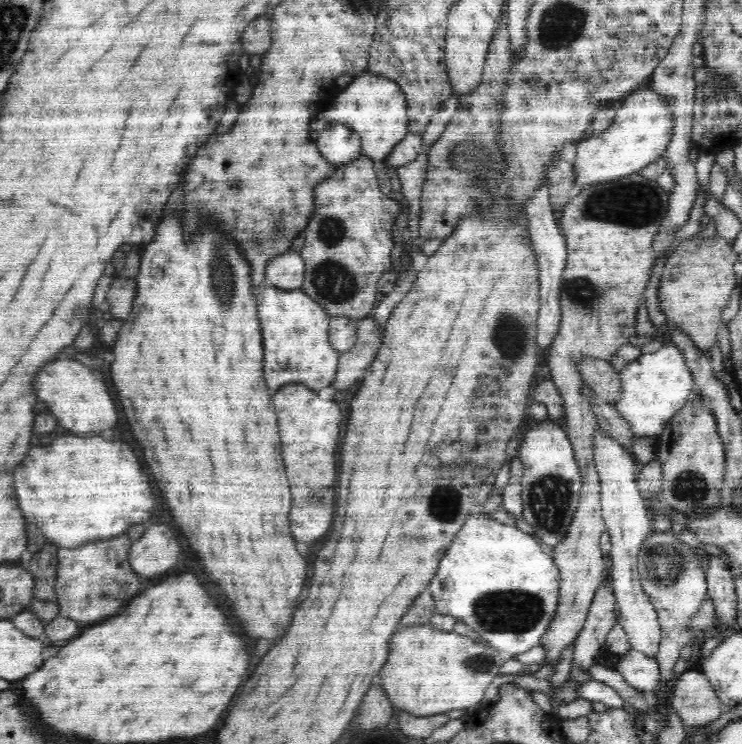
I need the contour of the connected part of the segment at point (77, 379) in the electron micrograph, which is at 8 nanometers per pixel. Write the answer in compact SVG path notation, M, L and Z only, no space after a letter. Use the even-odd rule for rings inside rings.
M54 360L46 364L32 382L32 388L40 402L46 404L46 408L52 412L52 416L58 420L60 426L64 426L70 432L102 432L116 424L118 412L116 404L106 388L106 384L94 374L94 371L84 368L82 364L74 360Z

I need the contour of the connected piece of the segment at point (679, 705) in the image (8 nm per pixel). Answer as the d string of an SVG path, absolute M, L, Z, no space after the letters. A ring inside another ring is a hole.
M686 670L673 687L671 704L683 726L706 726L726 708L702 672Z

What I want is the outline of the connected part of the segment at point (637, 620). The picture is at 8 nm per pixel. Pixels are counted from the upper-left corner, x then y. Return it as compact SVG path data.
M602 427L592 439L593 459L601 480L601 511L612 541L612 550L609 553L612 558L609 576L610 587L620 609L618 621L626 631L631 648L656 659L661 638L658 615L649 597L644 593L637 568L640 550L647 538L654 533L654 526L648 516L650 507L646 507L646 500L638 490L637 462L634 462L633 454L624 451L624 447L616 439L612 439Z

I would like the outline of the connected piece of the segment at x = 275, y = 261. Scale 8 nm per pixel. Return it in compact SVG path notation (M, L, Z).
M292 250L274 256L264 272L263 284L258 290L270 287L294 290L300 288L305 277L305 264L300 252Z

